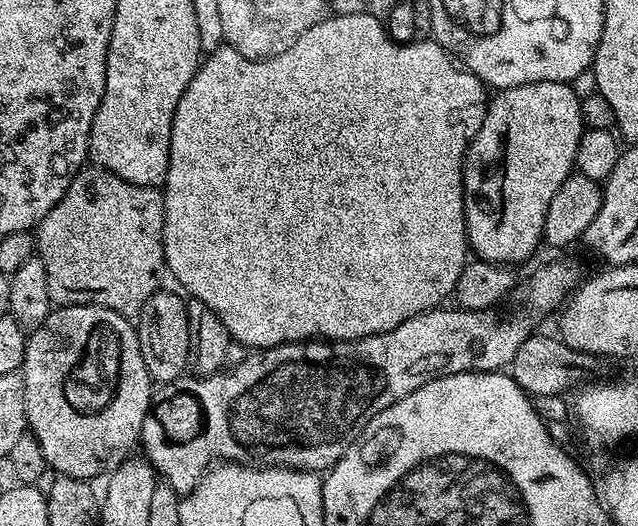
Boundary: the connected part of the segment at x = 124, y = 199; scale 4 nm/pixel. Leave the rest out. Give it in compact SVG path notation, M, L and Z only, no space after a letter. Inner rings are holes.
M93 165L83 166L68 185L64 197L38 224L36 228L36 254L44 261L44 269L48 273L48 293L50 302L64 307L103 307L112 309L116 313L127 317L137 316L138 310L146 304L148 297L152 297L163 286L162 275L167 274L166 258L164 257L164 201L162 191L157 187L141 187L132 185L111 171Z

